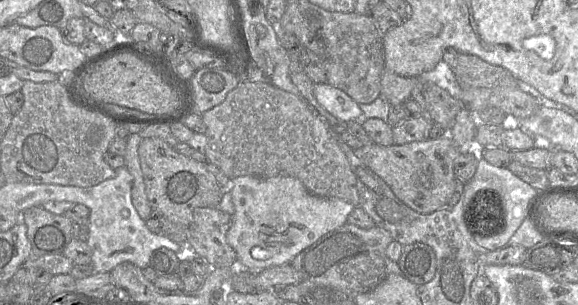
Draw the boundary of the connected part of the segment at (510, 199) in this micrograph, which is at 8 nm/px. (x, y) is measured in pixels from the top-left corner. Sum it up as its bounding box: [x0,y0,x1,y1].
[457,158,535,251]

